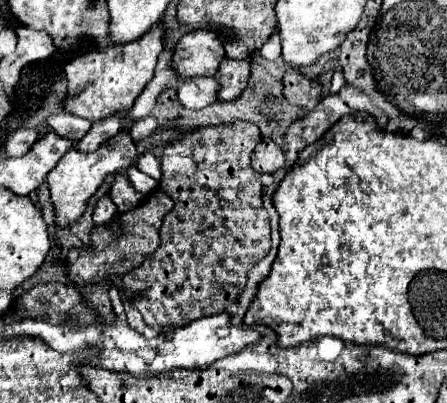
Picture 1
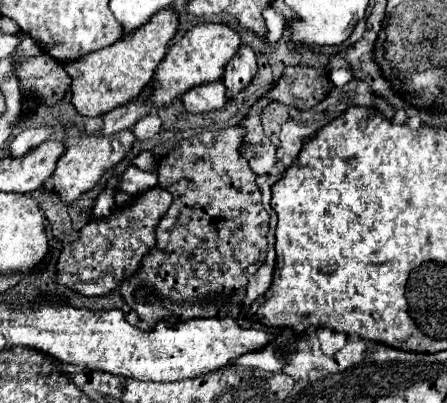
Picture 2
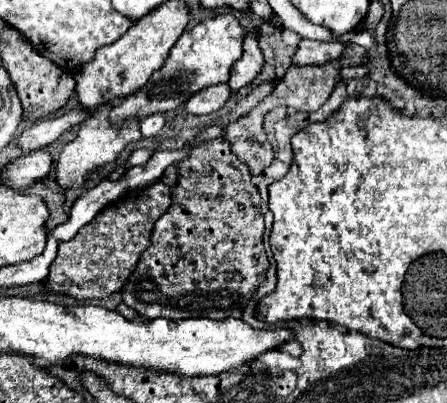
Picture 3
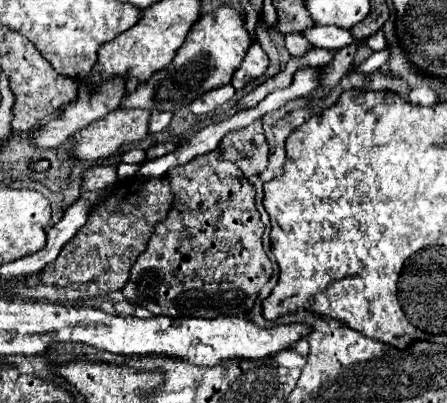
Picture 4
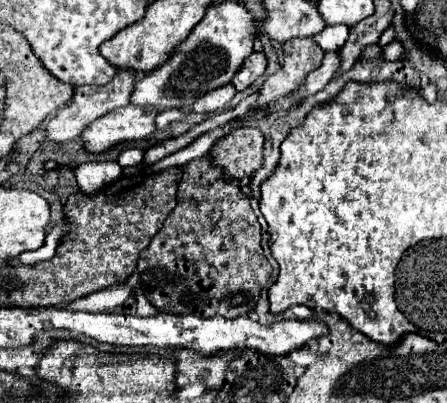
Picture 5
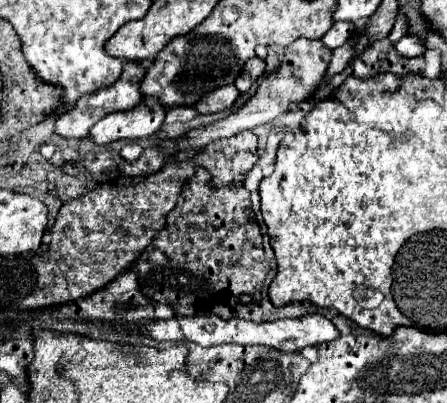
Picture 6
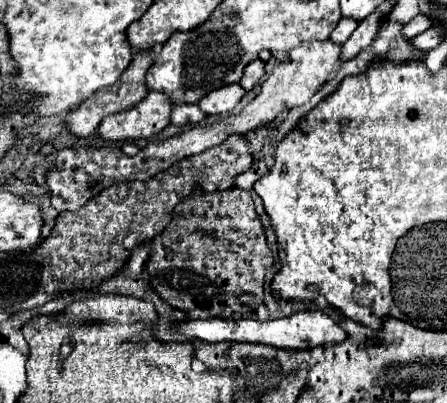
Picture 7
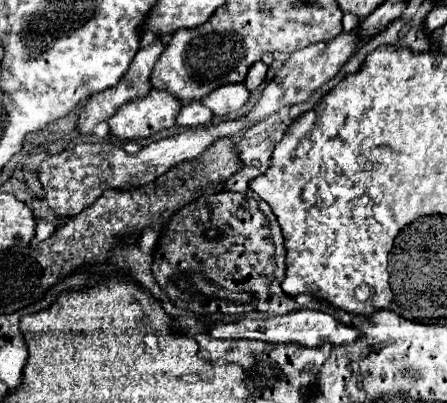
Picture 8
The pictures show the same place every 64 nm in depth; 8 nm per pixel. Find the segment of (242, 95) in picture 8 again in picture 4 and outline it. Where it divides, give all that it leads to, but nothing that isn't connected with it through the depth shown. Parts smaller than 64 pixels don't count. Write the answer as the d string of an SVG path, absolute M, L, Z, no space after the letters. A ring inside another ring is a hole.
M224 84L222 88L208 90L202 96L198 96L196 100L192 100L190 110L192 110L192 114L208 114L208 112L220 108L222 104L226 104L232 96L234 96L232 84Z

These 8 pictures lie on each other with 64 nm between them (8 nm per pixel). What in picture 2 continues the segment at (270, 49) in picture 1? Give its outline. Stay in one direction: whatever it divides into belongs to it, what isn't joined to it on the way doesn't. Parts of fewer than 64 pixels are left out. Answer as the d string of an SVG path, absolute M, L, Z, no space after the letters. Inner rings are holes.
M270 6L264 10L264 18L266 18L266 26L268 26L268 46L274 50L278 46L278 42L282 40L282 32L284 32L284 24L280 14L276 14L276 10Z

